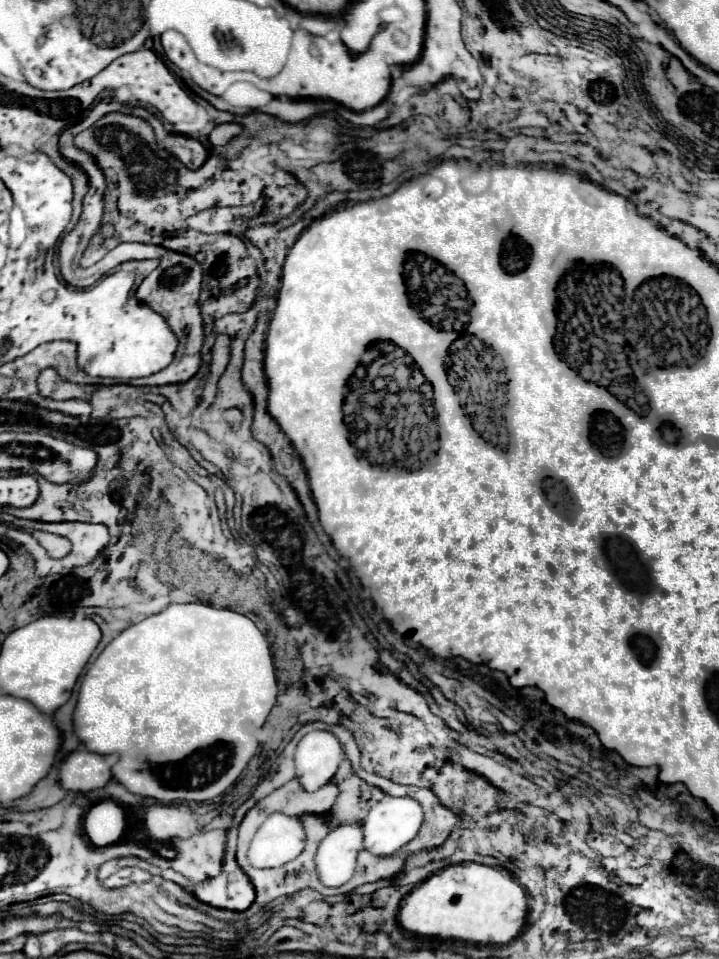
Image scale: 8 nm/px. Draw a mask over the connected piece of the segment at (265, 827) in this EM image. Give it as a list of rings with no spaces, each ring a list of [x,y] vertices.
[[[272,813],[256,831],[248,861],[254,867],[282,867],[302,853],[304,839],[304,827],[298,817]]]

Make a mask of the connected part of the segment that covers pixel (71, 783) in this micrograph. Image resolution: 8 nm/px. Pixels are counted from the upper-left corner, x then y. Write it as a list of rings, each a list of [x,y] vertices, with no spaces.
[[[86,749],[72,751],[60,769],[60,785],[70,791],[92,791],[104,787],[112,779],[114,755],[98,755]]]

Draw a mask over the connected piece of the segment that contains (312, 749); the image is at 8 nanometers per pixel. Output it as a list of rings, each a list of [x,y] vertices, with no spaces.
[[[330,731],[306,733],[296,749],[296,773],[306,791],[316,791],[336,775],[344,747]]]

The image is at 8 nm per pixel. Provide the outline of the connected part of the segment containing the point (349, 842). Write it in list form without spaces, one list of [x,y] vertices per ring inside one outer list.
[[[338,825],[322,839],[316,853],[316,867],[326,887],[340,887],[350,881],[356,869],[356,857],[362,851],[362,841],[360,825]]]

